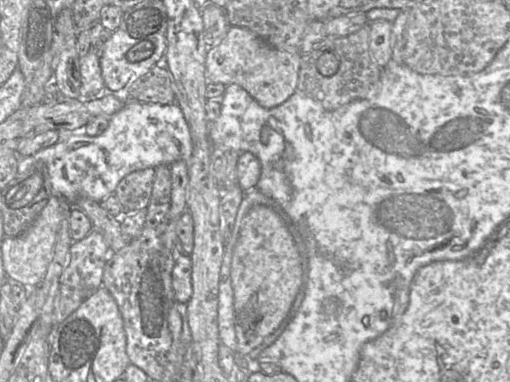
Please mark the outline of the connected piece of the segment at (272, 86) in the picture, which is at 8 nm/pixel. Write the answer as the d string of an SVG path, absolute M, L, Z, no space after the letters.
M231 26L225 38L207 50L206 77L209 82L226 86L237 84L261 106L273 108L297 91L301 55L276 49L247 28Z

